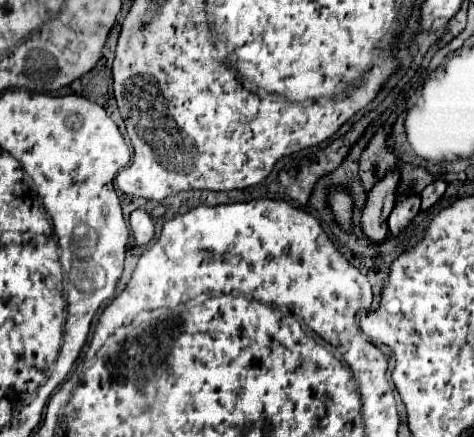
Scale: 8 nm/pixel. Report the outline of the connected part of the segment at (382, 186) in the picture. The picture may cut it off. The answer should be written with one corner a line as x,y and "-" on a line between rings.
388,172
368,192
368,200
362,210
362,230
366,230
370,244
384,244
388,238
388,216
394,208
394,192
398,180
398,172

